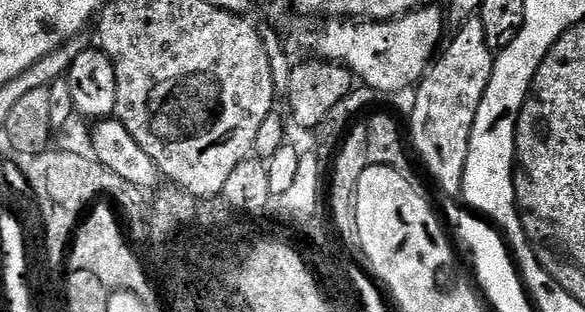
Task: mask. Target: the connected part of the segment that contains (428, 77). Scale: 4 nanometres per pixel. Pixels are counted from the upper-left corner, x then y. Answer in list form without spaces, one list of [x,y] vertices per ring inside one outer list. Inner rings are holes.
[[[479,18],[466,19],[465,25],[457,32],[457,37],[444,45],[443,51],[436,57],[435,63],[421,77],[416,85],[417,97],[413,100],[413,117],[407,124],[407,132],[413,135],[413,144],[421,155],[427,171],[433,175],[433,180],[449,196],[461,196],[461,183],[467,162],[468,140],[471,138],[472,123],[479,110],[479,102],[483,98],[489,79],[493,73],[494,53],[485,42],[485,27]]]

